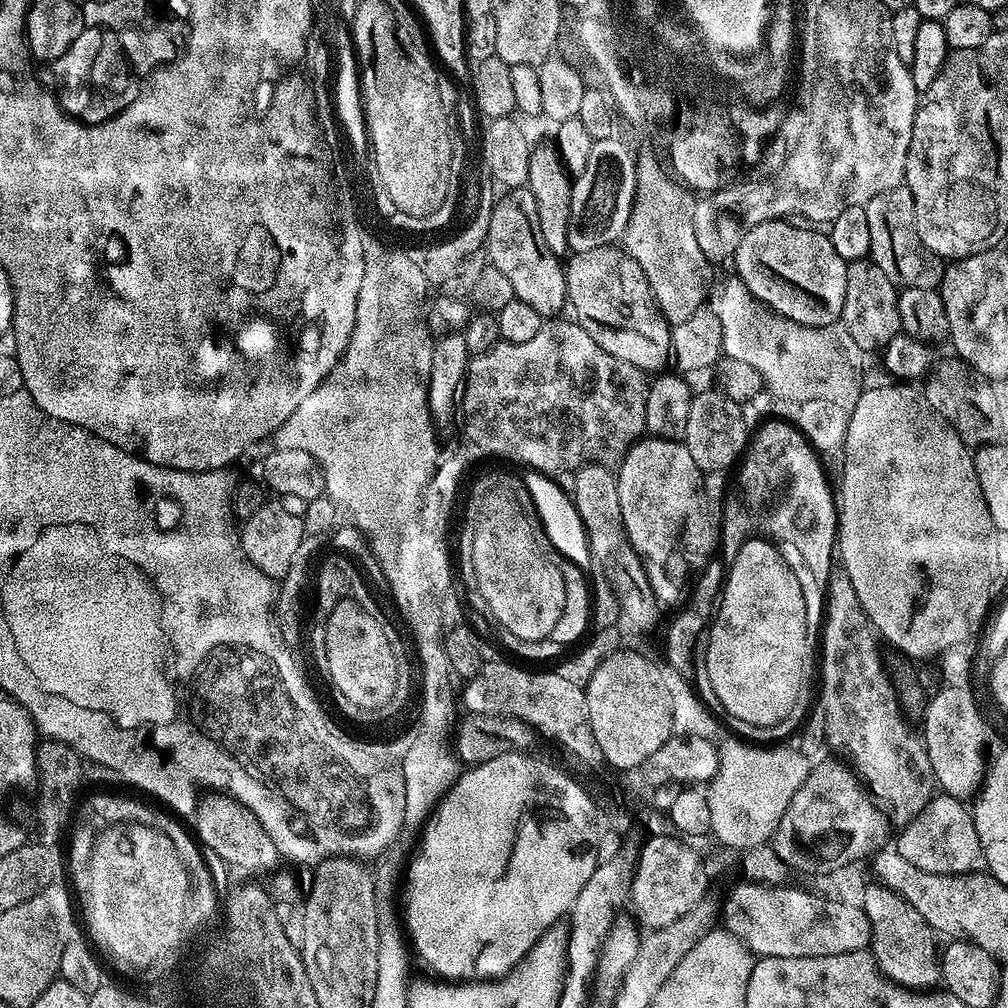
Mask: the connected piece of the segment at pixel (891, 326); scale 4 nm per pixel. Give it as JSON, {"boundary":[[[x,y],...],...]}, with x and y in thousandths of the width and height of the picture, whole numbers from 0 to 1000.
{"boundary":[[[864,256],[842,261],[839,268],[839,300],[835,300],[833,317],[854,349],[868,350],[870,347],[877,347],[885,336],[894,332],[892,295],[889,283],[883,280],[883,276],[879,276],[879,272],[875,272],[875,268],[871,268]]]}

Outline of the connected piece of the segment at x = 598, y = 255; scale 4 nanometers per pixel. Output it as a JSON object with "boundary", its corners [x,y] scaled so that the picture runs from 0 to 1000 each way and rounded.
{"boundary":[[[602,242],[593,248],[567,250],[560,262],[563,305],[571,320],[609,355],[633,363],[641,371],[655,371],[668,352],[667,328],[646,288],[637,265],[618,245]]]}

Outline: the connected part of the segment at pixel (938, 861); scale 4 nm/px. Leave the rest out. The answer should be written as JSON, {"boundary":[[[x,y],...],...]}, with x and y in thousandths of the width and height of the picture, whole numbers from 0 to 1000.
{"boundary":[[[939,788],[926,789],[925,794],[902,817],[892,822],[893,830],[887,840],[903,859],[919,863],[923,867],[949,869],[955,865],[970,865],[977,860],[974,835],[970,835],[970,823],[964,806],[956,803],[957,797]]]}

